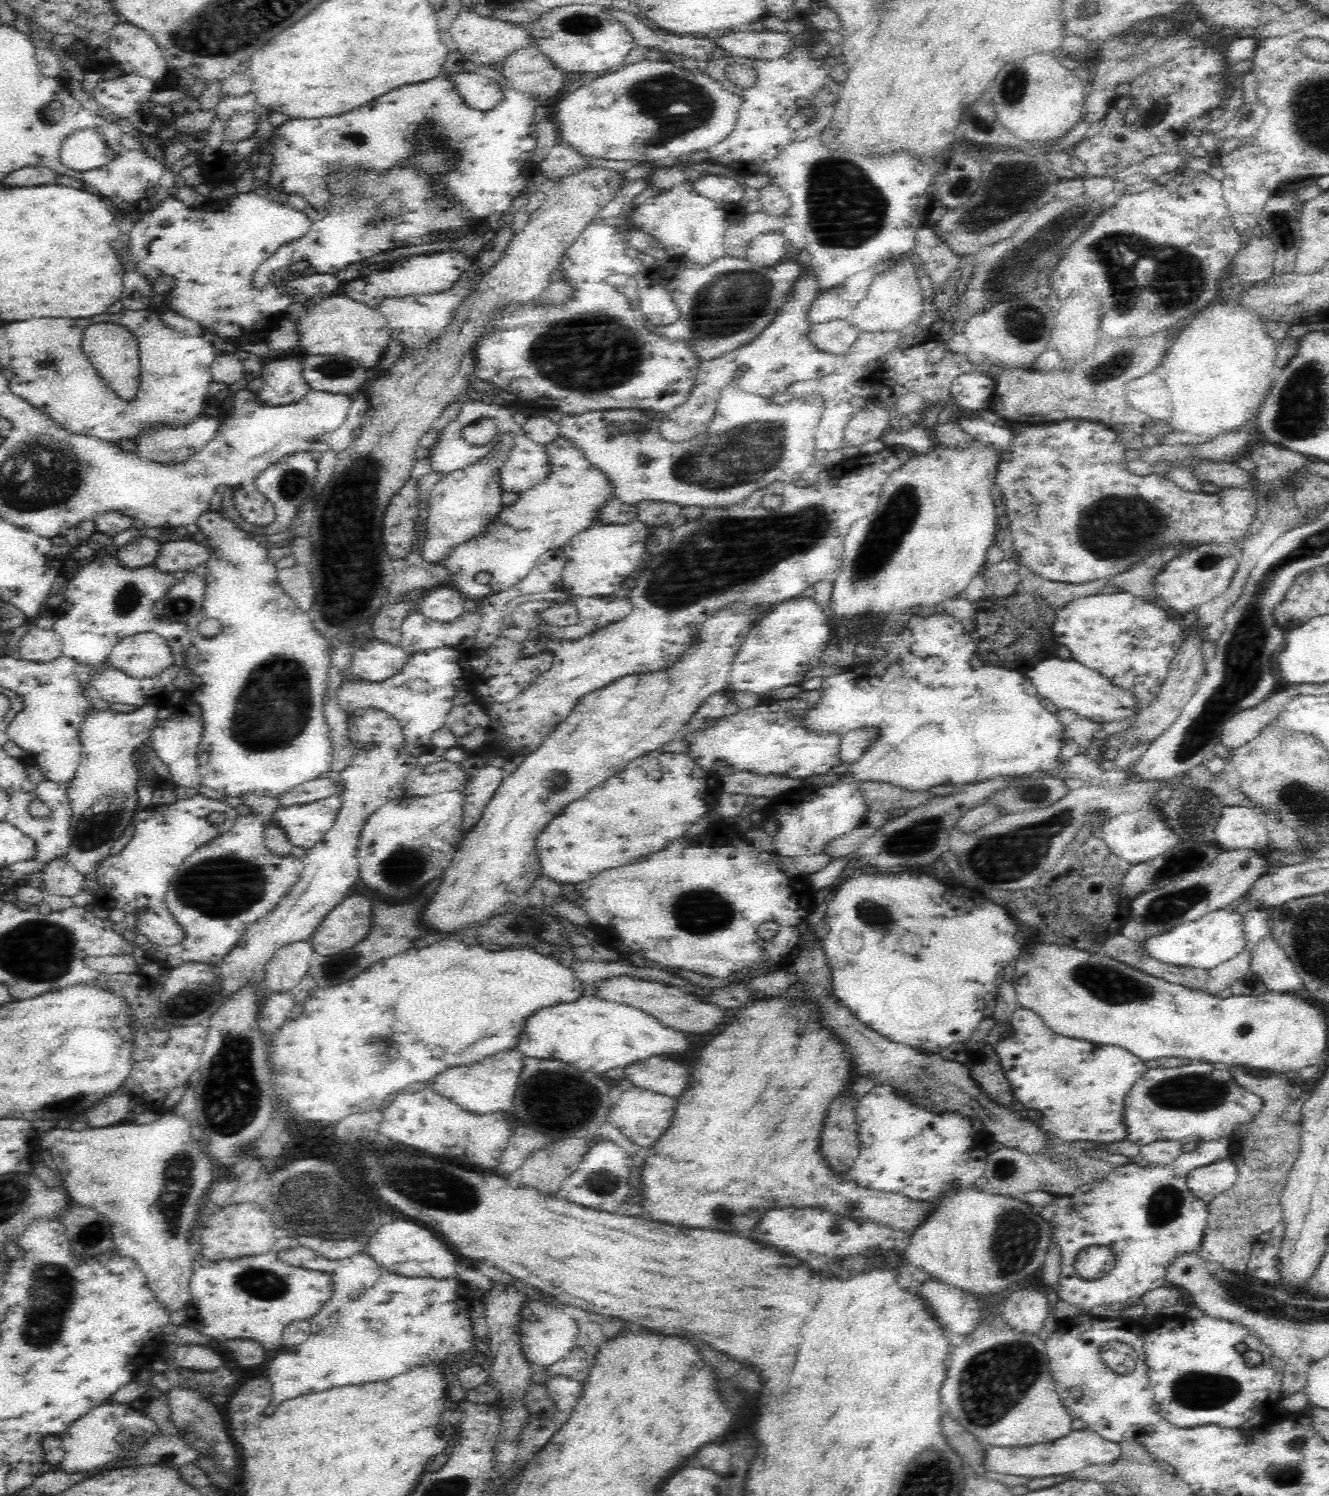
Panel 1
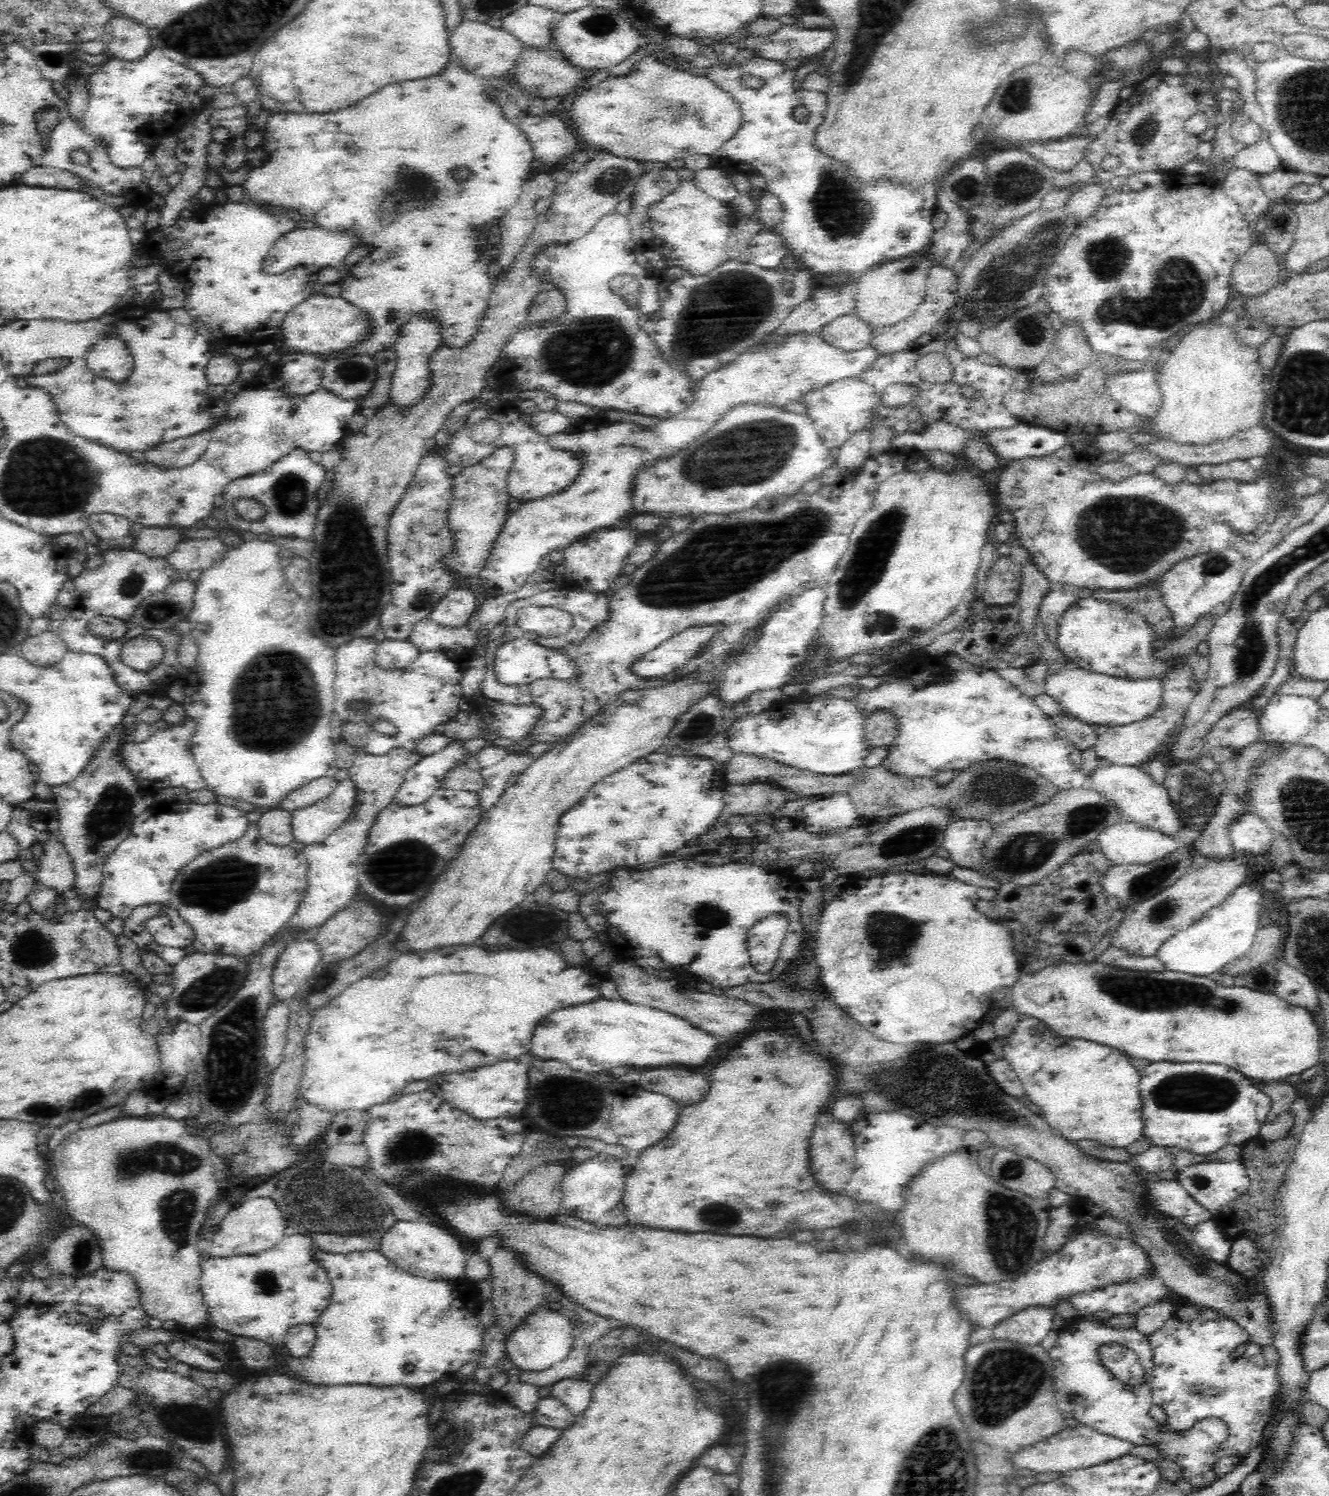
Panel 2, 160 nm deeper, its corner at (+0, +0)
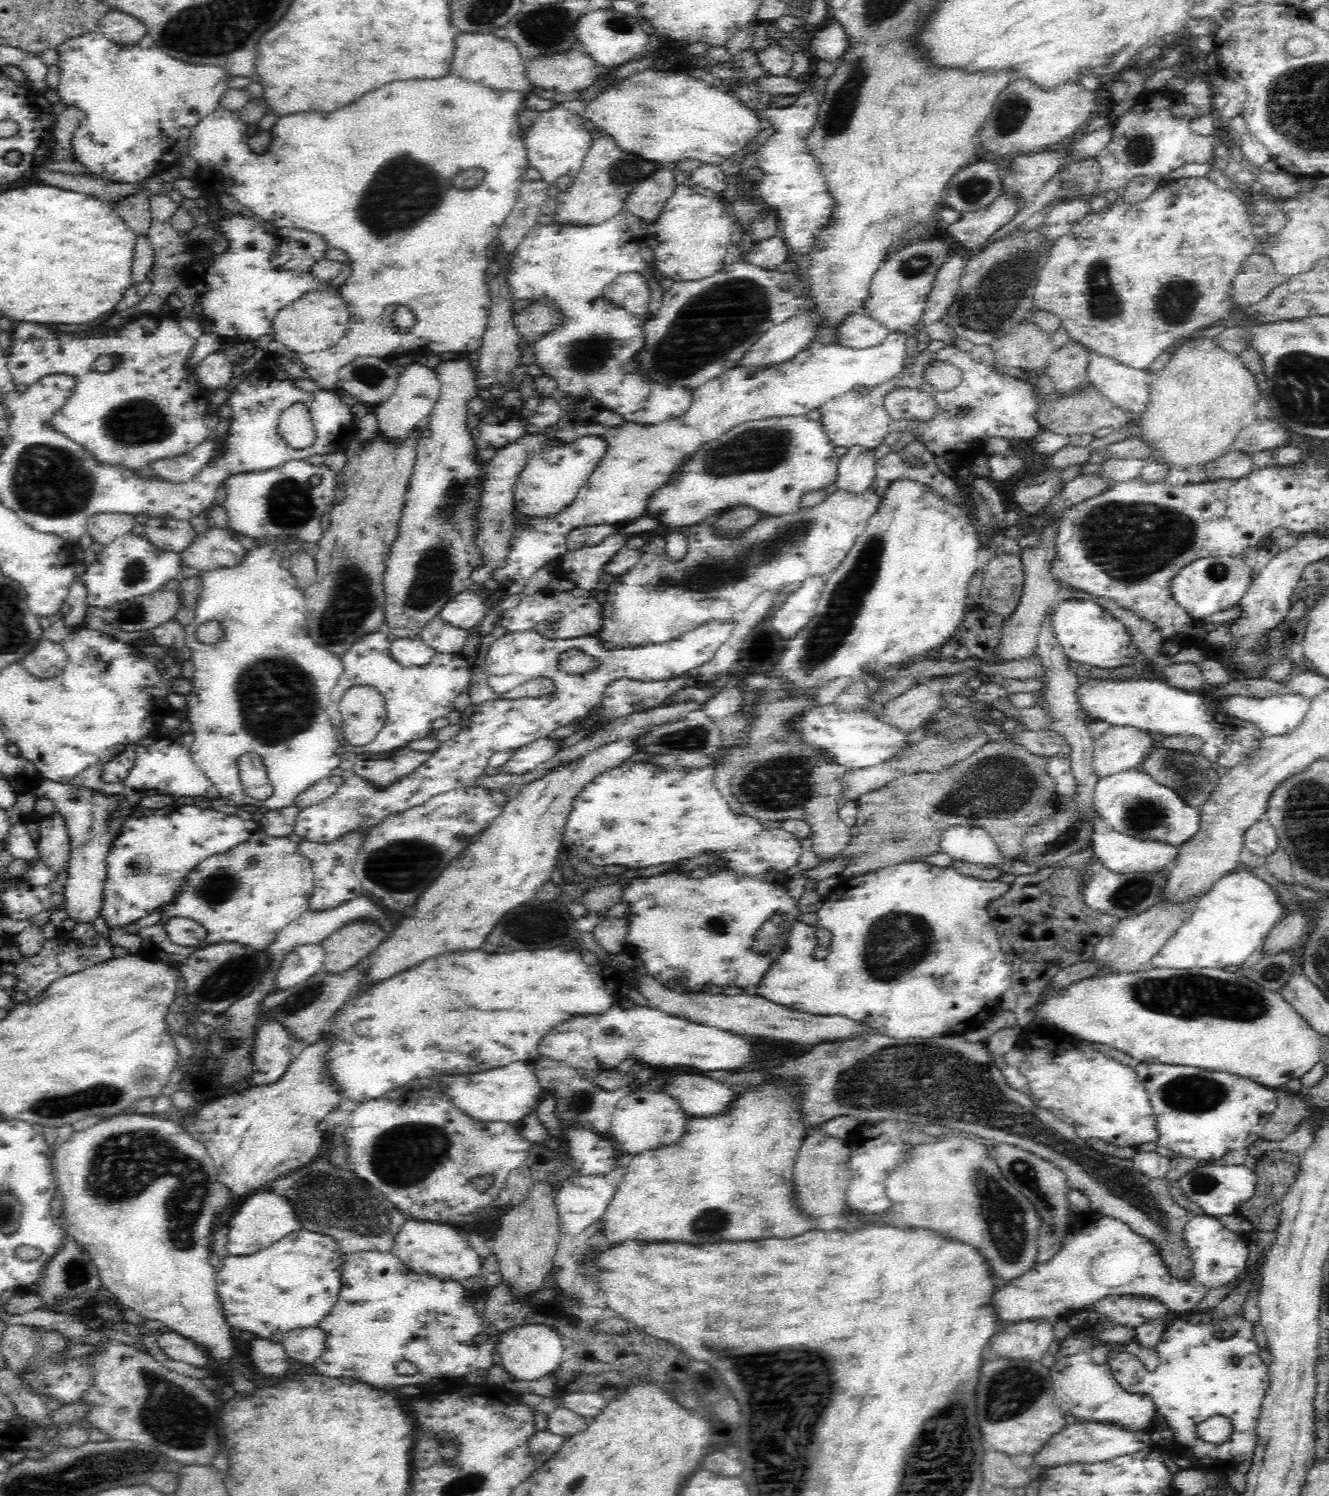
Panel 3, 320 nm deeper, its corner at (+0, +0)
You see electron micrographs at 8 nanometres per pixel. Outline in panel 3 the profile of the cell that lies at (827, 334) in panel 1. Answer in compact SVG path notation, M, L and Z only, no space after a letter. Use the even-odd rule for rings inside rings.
M861 312L850 314L841 321L836 328L835 342L852 349L872 348L891 333Z

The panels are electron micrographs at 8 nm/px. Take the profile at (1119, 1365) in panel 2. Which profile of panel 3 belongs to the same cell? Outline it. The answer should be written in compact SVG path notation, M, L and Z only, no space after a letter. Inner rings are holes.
M1174 1320L1157 1344L1159 1356L1158 1366L1148 1371L1143 1362L1129 1352L1114 1352L1110 1349L1106 1355L1106 1362L1124 1390L1132 1393L1149 1394L1155 1402L1157 1414L1167 1422L1170 1430L1174 1430L1173 1452L1182 1453L1193 1463L1193 1467L1205 1470L1214 1470L1215 1473L1225 1474L1228 1470L1241 1468L1241 1462L1250 1460L1258 1446L1257 1426L1260 1421L1260 1412L1264 1396L1270 1386L1269 1364L1260 1359L1260 1346L1254 1337L1254 1327L1246 1320L1240 1324L1232 1338L1218 1338L1212 1332L1215 1321L1206 1324L1192 1324L1189 1320ZM1216 1415L1222 1415L1231 1420L1231 1435L1223 1443L1204 1442L1197 1437L1197 1426Z

